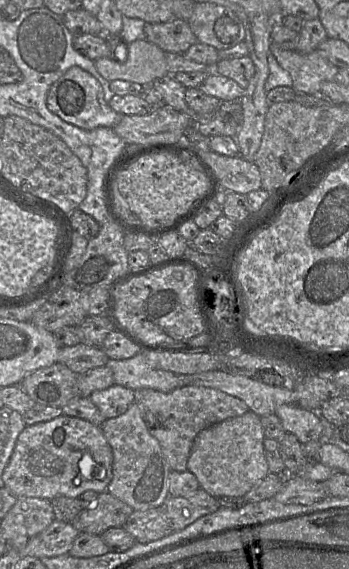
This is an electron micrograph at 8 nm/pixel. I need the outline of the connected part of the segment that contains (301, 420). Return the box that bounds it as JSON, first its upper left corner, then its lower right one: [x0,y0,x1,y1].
[275,404,324,443]

